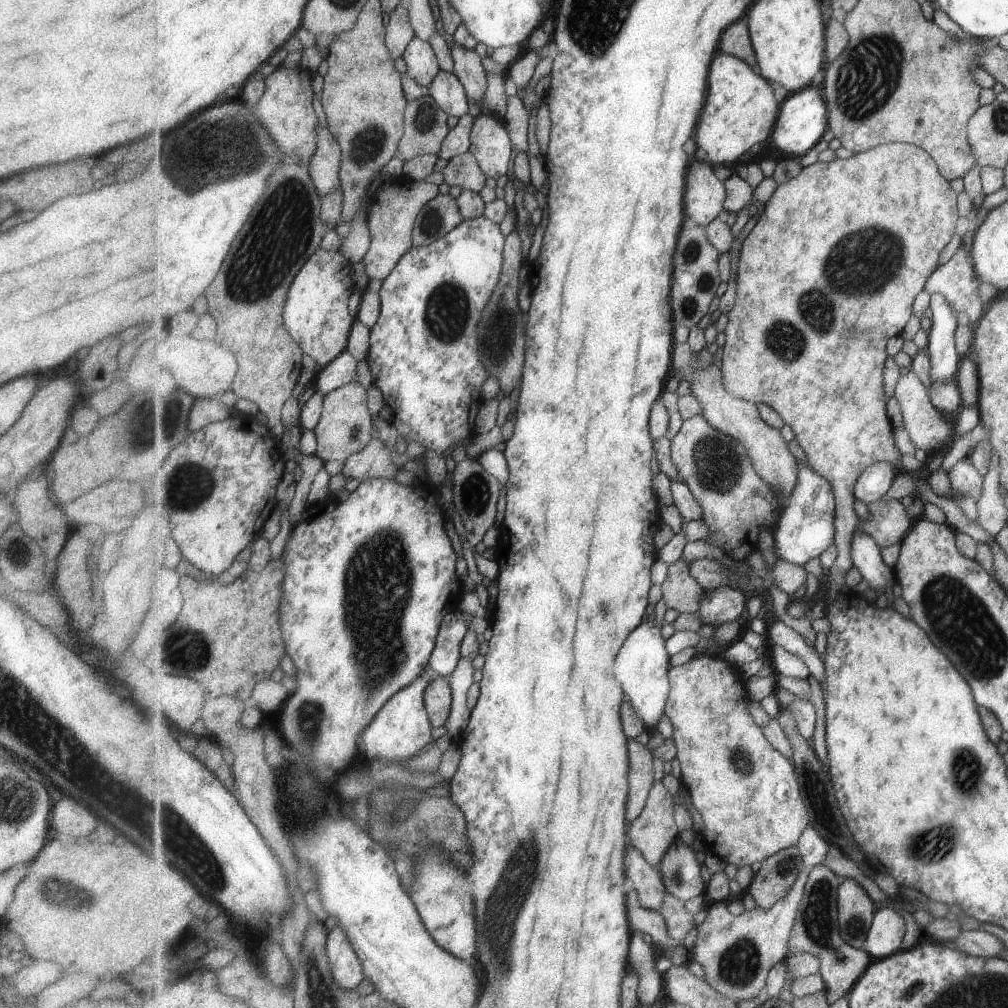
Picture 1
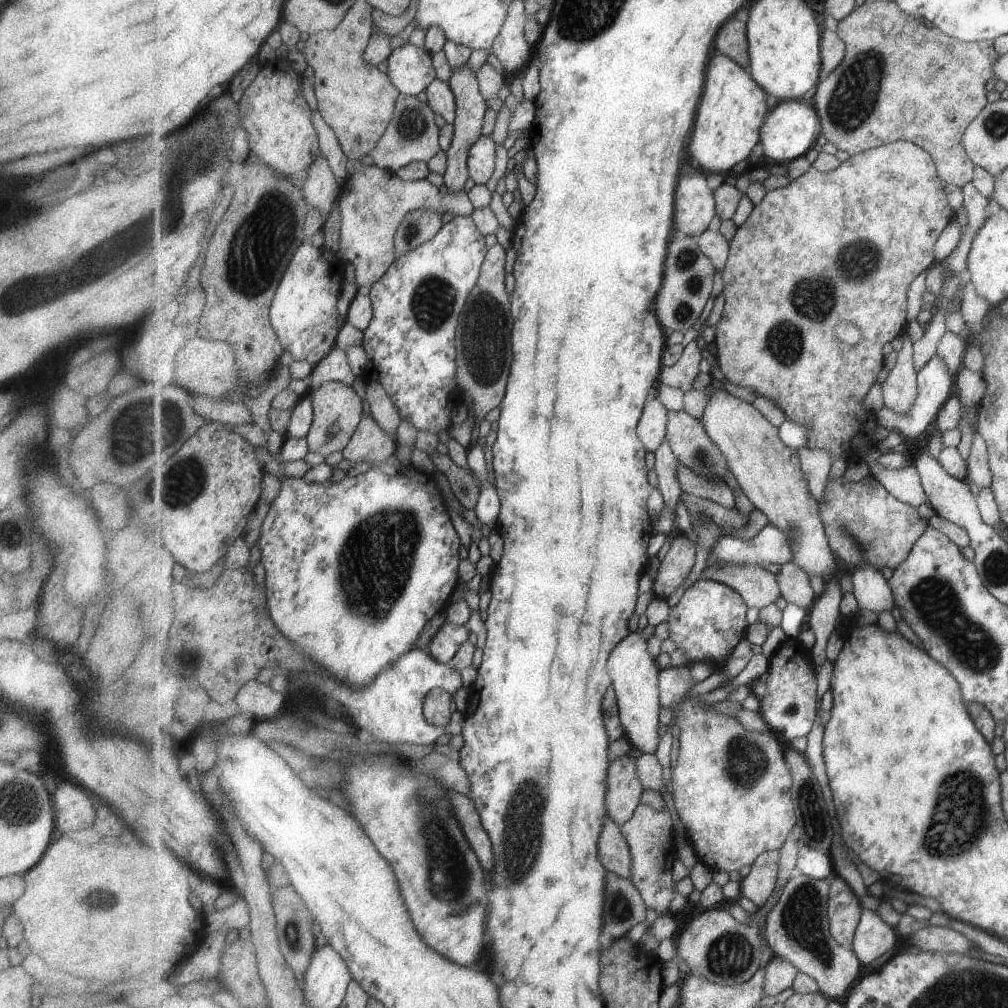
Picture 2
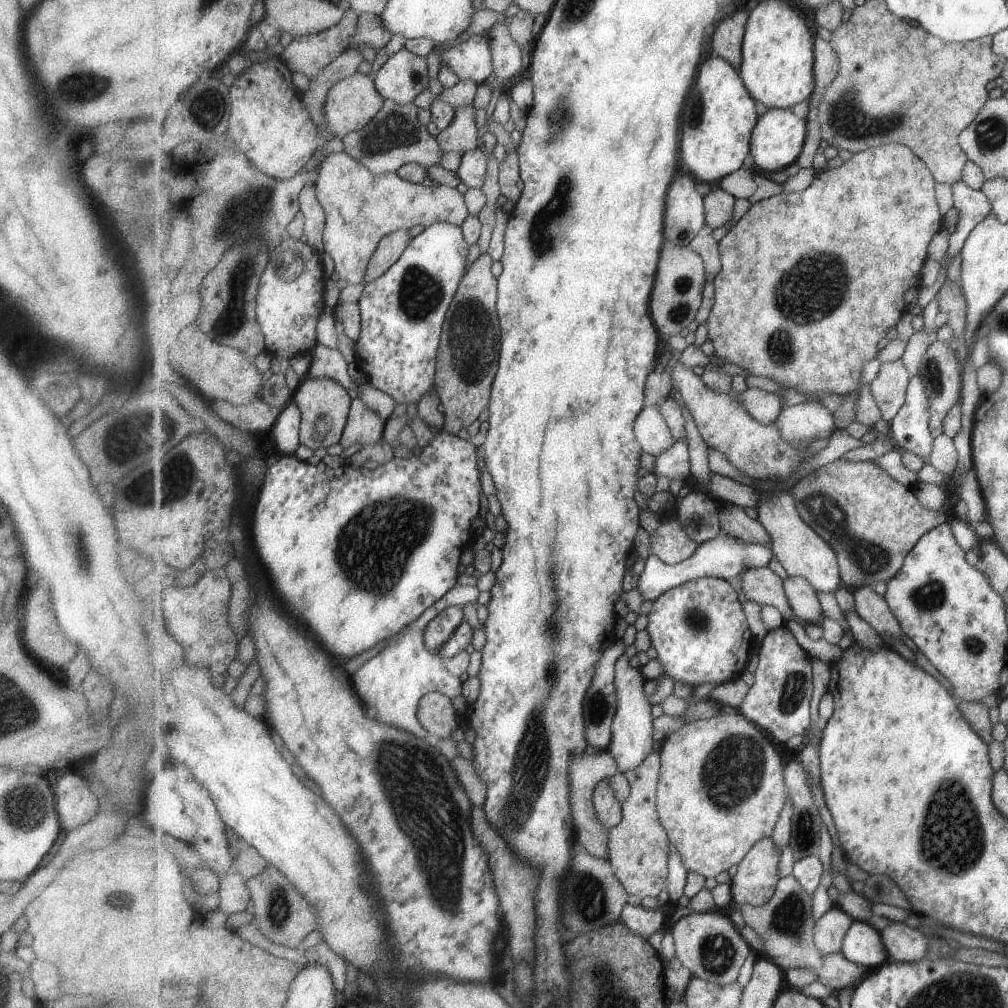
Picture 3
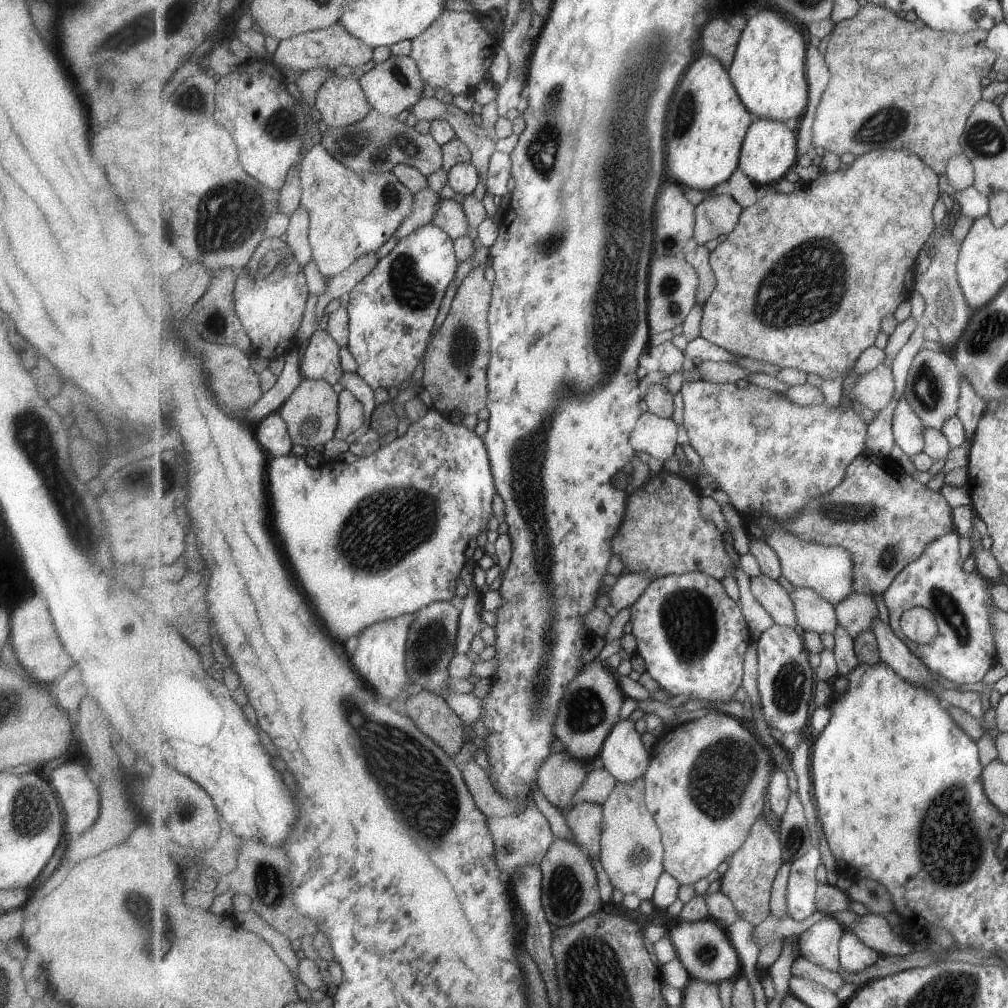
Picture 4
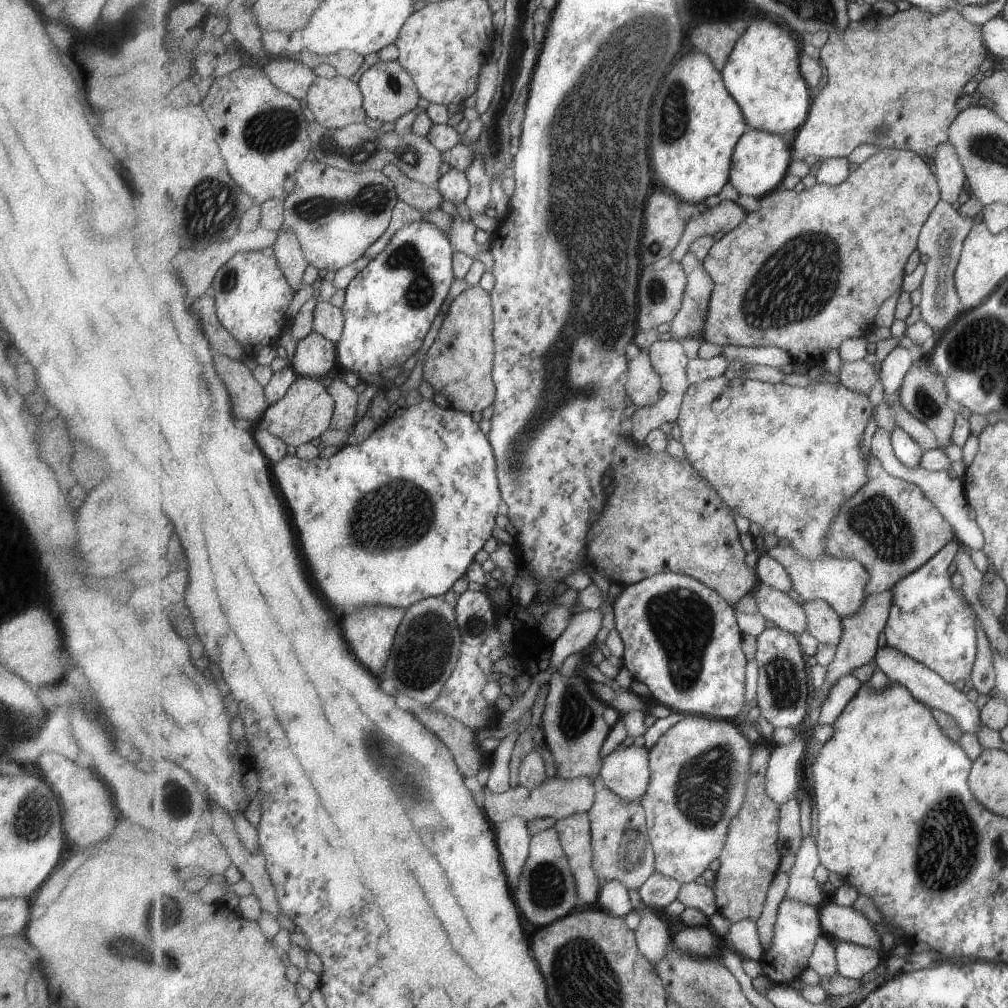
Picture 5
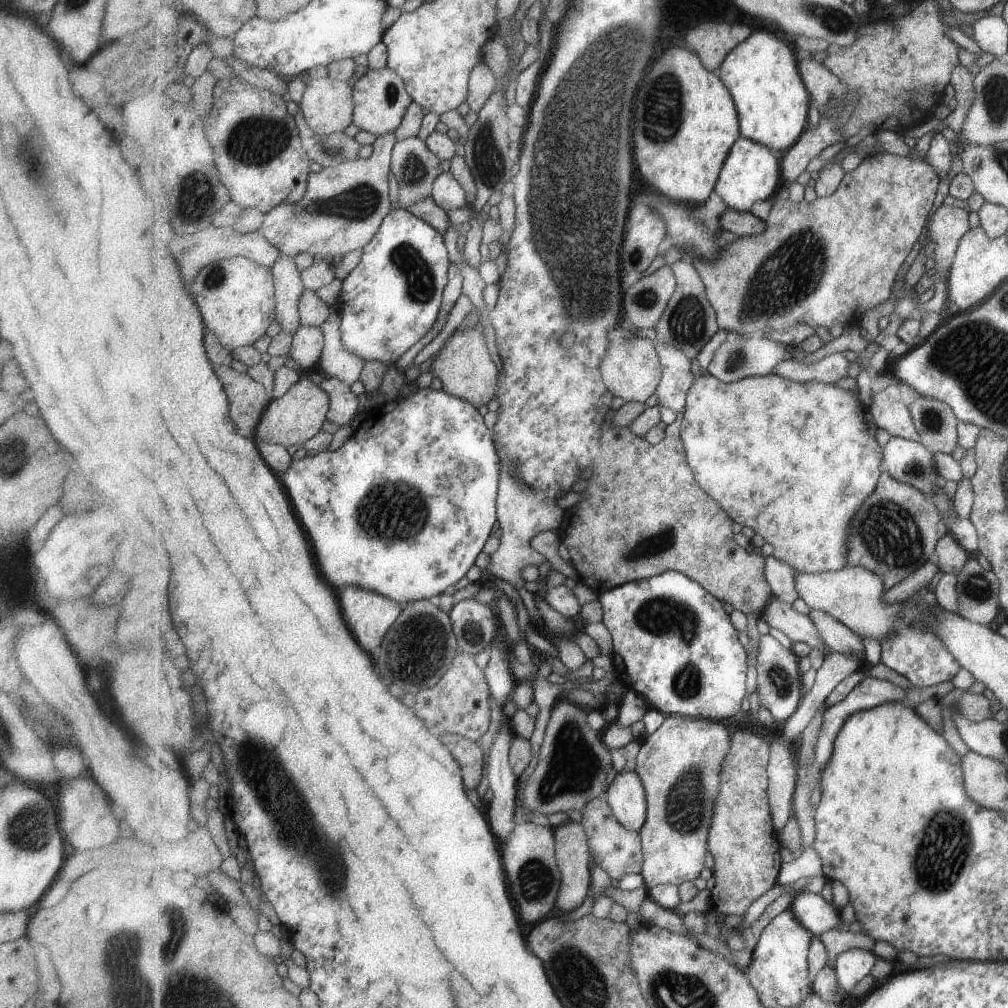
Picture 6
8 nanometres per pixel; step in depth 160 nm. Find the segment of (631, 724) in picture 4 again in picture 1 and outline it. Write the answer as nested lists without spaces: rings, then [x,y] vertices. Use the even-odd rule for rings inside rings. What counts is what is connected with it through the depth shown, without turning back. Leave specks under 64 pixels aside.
[[[648,619],[637,627],[637,632],[633,632],[633,636],[629,636],[629,640],[623,644],[623,648],[615,660],[615,674],[625,688],[625,698],[641,715],[646,724],[646,731],[649,733],[655,730],[661,714],[666,712],[671,690],[668,675],[671,668],[669,662],[671,662],[671,655],[667,650],[667,641],[663,638],[661,625]]]

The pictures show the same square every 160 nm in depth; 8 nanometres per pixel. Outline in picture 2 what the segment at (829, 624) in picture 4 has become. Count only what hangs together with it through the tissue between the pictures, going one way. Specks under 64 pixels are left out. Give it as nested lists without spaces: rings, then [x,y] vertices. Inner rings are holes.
[[[795,561],[785,563],[776,575],[782,595],[789,603],[811,608],[819,596],[812,585],[811,576]]]

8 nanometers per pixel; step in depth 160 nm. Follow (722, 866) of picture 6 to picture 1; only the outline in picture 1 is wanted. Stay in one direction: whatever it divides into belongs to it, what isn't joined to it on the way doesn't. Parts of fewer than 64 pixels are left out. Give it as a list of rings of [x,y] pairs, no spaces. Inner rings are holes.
[[[798,846],[780,850],[764,860],[747,892],[767,910],[785,898],[800,875],[804,860]]]

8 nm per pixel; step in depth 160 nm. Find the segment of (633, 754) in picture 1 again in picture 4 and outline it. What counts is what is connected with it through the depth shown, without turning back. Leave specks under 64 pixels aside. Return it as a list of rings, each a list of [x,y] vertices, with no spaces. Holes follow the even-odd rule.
[[[581,801],[567,814],[567,824],[578,844],[590,858],[599,858],[604,830],[604,806],[589,801]]]

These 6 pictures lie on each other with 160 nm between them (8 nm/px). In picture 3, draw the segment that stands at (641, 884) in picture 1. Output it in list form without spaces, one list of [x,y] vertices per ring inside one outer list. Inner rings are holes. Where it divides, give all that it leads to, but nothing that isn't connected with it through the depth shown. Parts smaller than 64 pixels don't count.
[[[599,751],[597,755],[583,754],[583,756],[575,756],[569,764],[569,786],[571,786],[569,800],[572,804],[572,819],[577,834],[577,843],[584,851],[589,852],[596,858],[607,859],[610,830],[607,830],[603,824],[599,824],[599,818],[595,814],[595,804],[593,804],[594,791],[601,780],[610,778],[617,772],[620,772],[617,760],[608,751]]]

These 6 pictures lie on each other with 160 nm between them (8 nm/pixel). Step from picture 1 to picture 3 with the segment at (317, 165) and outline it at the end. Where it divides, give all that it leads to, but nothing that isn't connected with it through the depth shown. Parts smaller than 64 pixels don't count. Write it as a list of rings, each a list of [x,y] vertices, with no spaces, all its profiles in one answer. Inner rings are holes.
[[[310,181],[300,195],[300,206],[306,217],[305,237],[307,243],[319,254],[325,252],[324,233],[326,230],[326,211],[317,197],[316,182]]]

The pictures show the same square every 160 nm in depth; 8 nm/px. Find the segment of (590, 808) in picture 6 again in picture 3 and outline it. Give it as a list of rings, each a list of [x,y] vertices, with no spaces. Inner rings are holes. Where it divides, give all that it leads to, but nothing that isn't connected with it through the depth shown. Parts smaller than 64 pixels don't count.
[[[653,751],[639,768],[625,773],[631,784],[631,794],[629,794],[629,798],[625,798],[621,802],[623,818],[621,818],[620,824],[617,824],[617,827],[609,832],[609,854],[607,854],[607,860],[610,862],[615,876],[617,876],[623,888],[629,892],[629,895],[635,895],[639,899],[647,898],[647,896],[659,896],[663,892],[663,888],[668,887],[671,844],[668,833],[665,832],[664,825],[660,822],[660,814],[657,812],[656,806],[661,766],[662,757],[660,751]]]

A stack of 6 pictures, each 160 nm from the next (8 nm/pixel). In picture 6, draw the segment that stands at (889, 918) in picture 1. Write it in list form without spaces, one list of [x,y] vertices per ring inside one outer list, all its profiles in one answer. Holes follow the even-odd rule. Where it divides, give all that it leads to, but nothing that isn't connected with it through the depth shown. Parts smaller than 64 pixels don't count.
[[[847,950],[839,954],[833,968],[836,970],[840,988],[845,990],[848,997],[857,986],[857,982],[871,974],[878,960],[872,950]]]

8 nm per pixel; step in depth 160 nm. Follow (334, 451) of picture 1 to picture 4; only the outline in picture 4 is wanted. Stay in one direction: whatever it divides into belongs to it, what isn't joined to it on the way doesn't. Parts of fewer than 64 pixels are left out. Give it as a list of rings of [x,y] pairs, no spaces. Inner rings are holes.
[[[304,378],[298,390],[295,390],[278,411],[288,424],[295,445],[319,449],[336,436],[340,419],[340,394],[335,392],[329,381]]]

